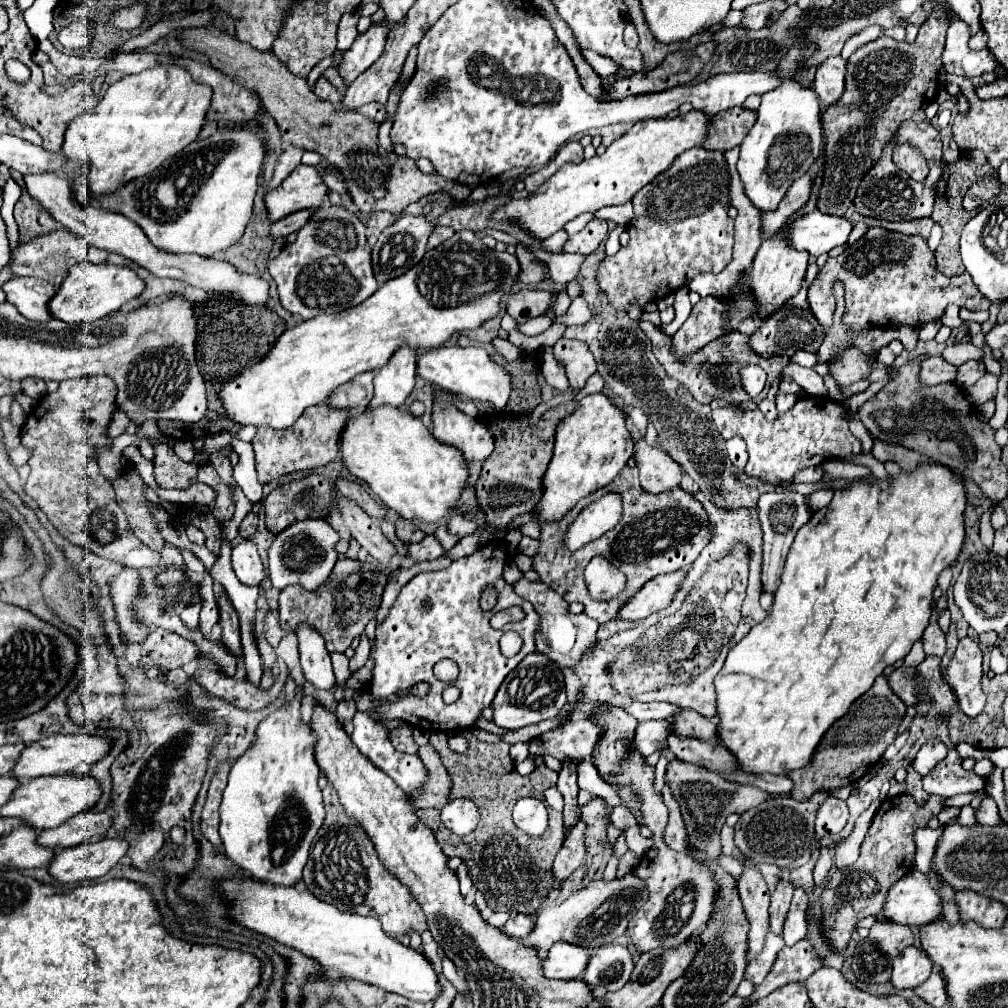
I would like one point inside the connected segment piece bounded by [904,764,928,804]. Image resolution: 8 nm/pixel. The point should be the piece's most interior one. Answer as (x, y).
(913, 788)

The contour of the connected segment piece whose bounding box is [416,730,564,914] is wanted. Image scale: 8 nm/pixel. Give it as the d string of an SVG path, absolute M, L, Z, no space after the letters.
M442 730L430 734L430 744L438 748L440 758L452 778L452 788L448 798L470 798L476 802L480 812L478 828L466 836L452 834L440 818L440 808L432 810L416 810L416 816L434 830L438 844L442 846L448 858L458 856L466 866L472 878L472 884L484 894L486 904L496 912L522 912L534 914L542 902L542 898L554 890L552 886L552 862L558 850L562 848L562 812L552 810L550 826L542 838L532 838L518 830L512 822L512 808L520 798L536 798L545 803L544 790L555 786L558 774L552 772L546 764L538 766L530 776L520 776L514 770L514 762L510 760L508 746L504 742L490 744L480 742L472 730L460 730L460 736L468 740L468 750L464 754L456 754L448 748L448 736Z

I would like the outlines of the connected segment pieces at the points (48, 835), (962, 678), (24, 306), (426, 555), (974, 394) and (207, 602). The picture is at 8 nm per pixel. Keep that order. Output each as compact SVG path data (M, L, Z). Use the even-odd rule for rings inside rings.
M86 812L76 814L58 828L44 830L36 838L36 842L44 848L60 852L70 846L78 846L82 842L94 842L104 838L106 830L110 828L112 818L106 812Z
M968 636L960 640L954 660L946 670L946 678L956 688L956 696L960 700L960 708L966 716L976 716L982 712L982 704L986 704L986 694L980 688L982 680L982 650L978 642Z
M10 278L2 284L6 300L18 308L22 316L34 322L48 322L48 300L56 294L56 288L40 278Z
M426 534L424 540L420 540L418 544L410 544L408 546L408 556L414 562L424 562L424 560L436 560L440 556L444 556L444 548L438 542L438 538L434 534Z
M986 372L974 386L970 386L966 390L966 398L972 406L980 406L980 404L996 398L996 386L998 386L998 378L994 374Z
M206 574L204 580L202 580L204 604L202 604L202 612L200 612L200 632L202 632L202 636L208 638L208 640L210 640L210 636L212 636L212 628L214 628L216 622L218 622L218 606L216 606L214 594L212 594L212 584L214 584L214 580L210 578L210 574Z

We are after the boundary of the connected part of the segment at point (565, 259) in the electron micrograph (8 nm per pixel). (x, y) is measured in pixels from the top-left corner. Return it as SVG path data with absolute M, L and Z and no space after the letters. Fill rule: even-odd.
M530 245L527 247L529 251L536 254L548 266L550 280L554 284L568 284L568 282L572 282L578 276L580 266L582 266L582 262L586 258L582 254L564 254L564 252L560 252L560 254L548 254L548 252L536 250L536 248Z

